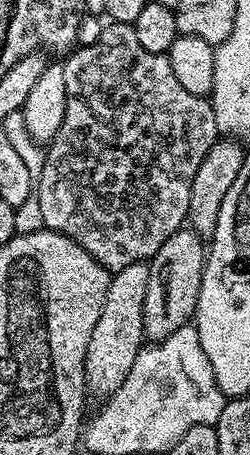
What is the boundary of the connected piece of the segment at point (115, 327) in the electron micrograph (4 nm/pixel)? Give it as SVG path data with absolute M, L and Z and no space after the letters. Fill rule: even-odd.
M142 262L123 266L123 270L112 273L107 286L107 298L103 302L103 314L99 314L99 322L95 322L95 330L91 330L91 342L87 342L87 358L85 359L85 391L90 397L107 398L123 384L123 378L135 366L135 358L141 353L145 331L143 330L143 297L147 294L148 263Z

